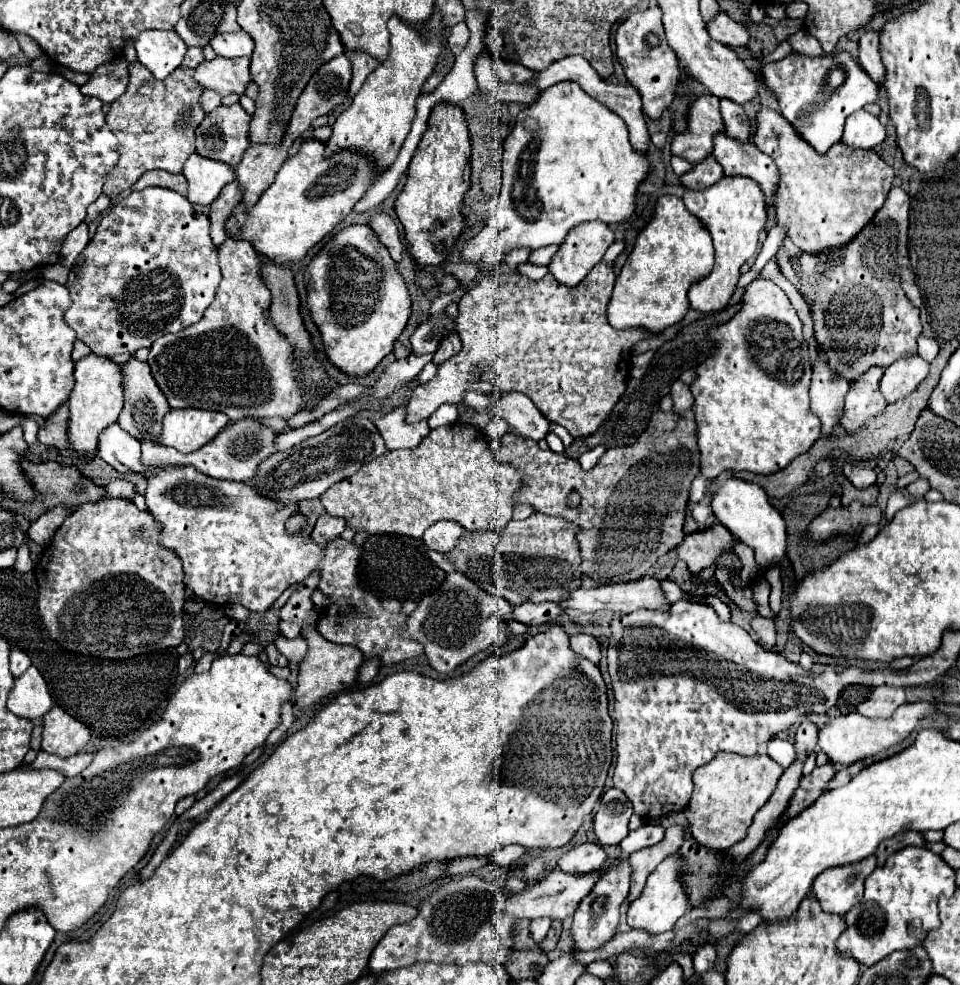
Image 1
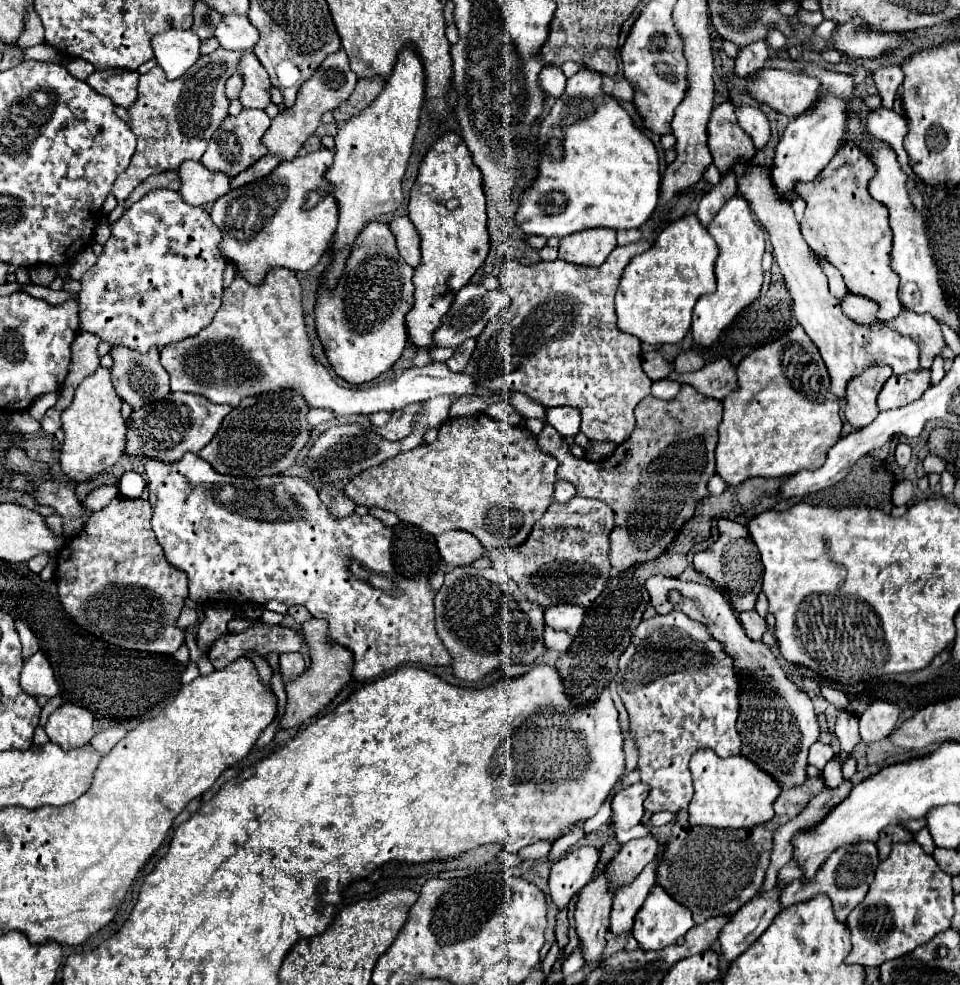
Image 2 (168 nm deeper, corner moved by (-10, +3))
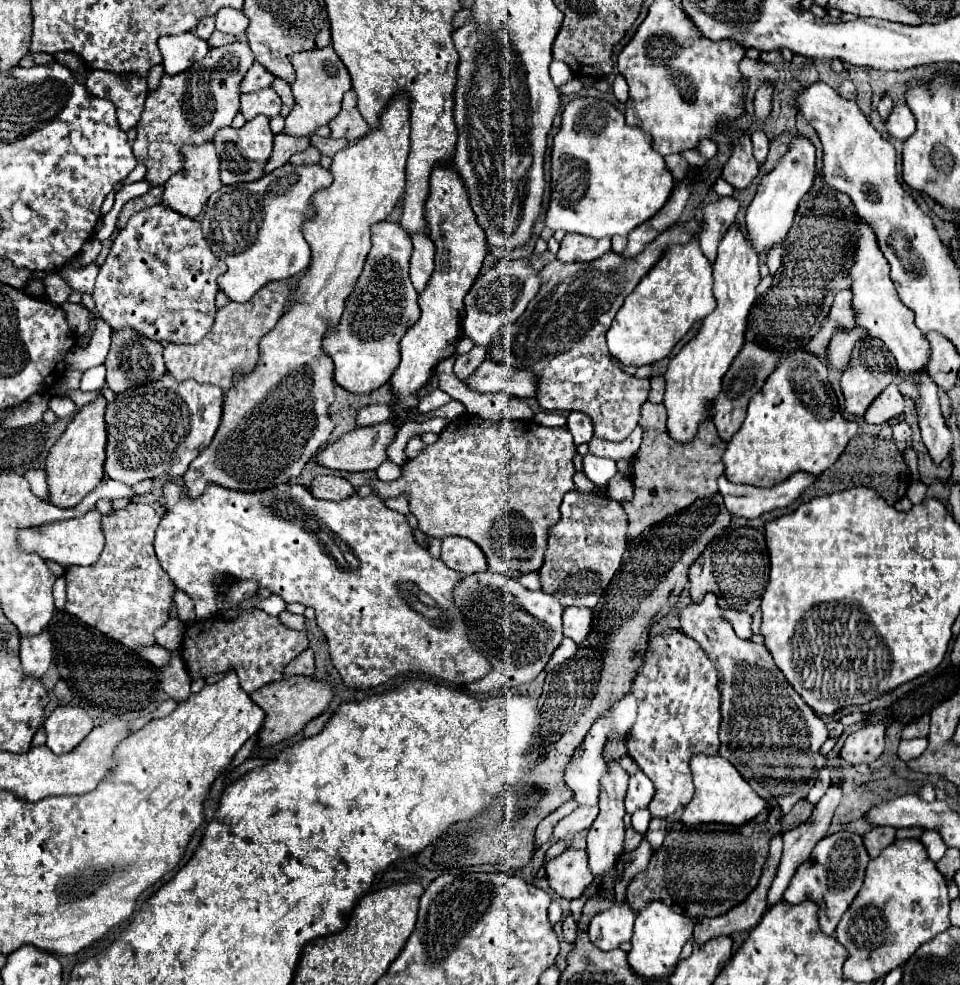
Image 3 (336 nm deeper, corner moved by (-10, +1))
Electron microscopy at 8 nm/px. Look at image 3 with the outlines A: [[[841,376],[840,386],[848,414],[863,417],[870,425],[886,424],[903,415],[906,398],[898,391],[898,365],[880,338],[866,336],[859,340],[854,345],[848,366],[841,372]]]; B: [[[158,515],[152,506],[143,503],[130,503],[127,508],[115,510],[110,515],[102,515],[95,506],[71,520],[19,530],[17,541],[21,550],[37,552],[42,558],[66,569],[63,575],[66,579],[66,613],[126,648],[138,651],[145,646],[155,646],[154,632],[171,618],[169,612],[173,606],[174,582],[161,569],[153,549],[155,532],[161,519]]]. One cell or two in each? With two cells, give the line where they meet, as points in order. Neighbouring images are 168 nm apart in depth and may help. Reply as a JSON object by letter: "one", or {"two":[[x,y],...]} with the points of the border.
{"A":{"two":[[896,383],[891,382],[871,402],[863,416]]},"B":{"two":[[103,515],[100,523],[104,544],[97,558],[88,565],[70,565],[65,568]]}}

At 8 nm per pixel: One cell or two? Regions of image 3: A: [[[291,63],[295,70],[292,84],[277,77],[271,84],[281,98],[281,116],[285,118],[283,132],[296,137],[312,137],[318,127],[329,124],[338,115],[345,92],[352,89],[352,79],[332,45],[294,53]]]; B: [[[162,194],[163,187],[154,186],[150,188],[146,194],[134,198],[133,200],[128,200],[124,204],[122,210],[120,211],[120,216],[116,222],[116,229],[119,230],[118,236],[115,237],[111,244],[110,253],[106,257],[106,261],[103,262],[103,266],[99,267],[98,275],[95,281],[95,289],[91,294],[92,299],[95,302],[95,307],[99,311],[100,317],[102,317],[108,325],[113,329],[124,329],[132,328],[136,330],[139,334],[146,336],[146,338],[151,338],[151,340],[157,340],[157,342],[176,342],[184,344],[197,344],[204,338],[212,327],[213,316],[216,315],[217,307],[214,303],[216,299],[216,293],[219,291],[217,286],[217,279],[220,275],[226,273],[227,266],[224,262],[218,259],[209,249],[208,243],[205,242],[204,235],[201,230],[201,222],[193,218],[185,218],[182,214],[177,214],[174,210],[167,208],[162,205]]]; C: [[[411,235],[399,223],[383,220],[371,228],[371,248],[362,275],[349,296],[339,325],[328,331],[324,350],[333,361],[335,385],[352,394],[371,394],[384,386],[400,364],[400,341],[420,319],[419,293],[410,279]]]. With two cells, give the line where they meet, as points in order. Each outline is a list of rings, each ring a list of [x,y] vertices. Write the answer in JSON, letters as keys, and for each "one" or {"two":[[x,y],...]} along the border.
{"A":{"two":[[289,85],[292,94],[292,105],[286,118]]},"B":{"two":[[160,204],[158,203],[136,212],[119,230]]},"C":"one"}

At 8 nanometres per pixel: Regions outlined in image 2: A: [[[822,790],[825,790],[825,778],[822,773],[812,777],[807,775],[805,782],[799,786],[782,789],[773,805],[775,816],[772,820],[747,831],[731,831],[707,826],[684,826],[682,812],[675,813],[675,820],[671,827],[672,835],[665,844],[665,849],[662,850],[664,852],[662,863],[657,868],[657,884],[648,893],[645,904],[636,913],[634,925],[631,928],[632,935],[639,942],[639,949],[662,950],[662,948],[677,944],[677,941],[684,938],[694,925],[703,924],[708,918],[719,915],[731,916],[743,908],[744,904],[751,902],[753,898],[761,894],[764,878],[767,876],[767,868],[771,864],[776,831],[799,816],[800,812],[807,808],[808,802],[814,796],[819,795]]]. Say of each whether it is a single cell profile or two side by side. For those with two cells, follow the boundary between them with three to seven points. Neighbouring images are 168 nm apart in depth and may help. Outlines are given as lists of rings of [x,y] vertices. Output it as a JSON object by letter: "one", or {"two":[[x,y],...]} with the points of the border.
{"A":{"two":[[657,883],[675,900],[685,905],[691,911],[695,924]]}}

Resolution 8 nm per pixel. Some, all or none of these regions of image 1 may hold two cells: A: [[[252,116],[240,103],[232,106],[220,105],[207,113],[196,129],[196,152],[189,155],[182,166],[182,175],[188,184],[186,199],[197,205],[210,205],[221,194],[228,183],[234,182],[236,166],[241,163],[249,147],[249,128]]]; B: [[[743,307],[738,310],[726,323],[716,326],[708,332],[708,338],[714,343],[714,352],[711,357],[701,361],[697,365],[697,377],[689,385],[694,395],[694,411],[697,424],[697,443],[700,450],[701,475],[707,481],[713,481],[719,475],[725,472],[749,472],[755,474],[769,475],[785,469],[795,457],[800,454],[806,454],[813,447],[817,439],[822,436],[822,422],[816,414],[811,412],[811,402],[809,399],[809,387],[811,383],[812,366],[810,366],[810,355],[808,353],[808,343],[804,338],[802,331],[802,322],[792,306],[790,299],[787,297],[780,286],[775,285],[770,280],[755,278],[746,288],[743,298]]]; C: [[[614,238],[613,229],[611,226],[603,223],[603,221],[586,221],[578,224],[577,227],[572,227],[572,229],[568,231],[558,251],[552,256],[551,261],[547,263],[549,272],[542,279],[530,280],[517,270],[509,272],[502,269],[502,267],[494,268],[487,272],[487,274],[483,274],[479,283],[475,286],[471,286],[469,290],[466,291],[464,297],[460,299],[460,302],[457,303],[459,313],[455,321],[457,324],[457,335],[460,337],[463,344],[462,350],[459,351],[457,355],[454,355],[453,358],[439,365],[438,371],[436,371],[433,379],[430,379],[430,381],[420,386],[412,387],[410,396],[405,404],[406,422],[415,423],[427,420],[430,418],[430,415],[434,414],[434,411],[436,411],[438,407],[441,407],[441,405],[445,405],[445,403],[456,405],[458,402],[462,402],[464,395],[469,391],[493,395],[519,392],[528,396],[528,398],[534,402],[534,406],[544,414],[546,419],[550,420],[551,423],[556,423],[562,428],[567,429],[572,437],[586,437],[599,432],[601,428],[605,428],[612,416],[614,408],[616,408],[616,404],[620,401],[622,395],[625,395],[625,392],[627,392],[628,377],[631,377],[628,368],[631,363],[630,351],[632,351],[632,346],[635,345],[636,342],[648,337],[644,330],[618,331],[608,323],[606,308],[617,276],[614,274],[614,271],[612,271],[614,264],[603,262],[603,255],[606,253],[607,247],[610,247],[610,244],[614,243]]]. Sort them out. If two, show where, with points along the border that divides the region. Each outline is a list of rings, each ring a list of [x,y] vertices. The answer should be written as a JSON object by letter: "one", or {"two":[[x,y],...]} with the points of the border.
{"A":{"two":[[194,152],[225,162],[234,170]]},"B":"one","C":{"two":[[602,261],[600,260],[576,286],[567,286],[559,282],[549,271]]}}

